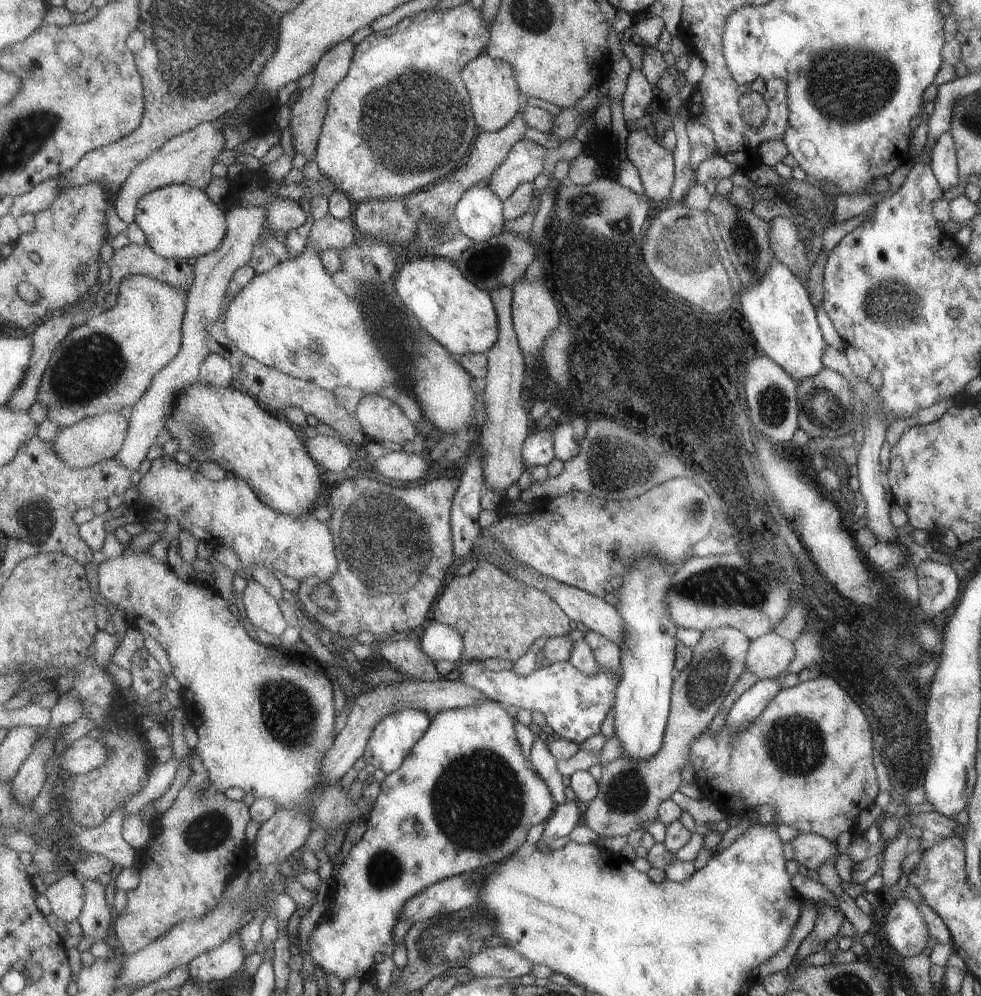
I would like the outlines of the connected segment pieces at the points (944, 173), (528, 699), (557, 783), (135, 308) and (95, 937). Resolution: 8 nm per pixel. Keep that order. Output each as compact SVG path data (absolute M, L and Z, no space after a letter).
M947 131L939 135L930 150L930 169L938 179L942 192L959 184L957 152L954 137Z
M481 661L461 662L459 664L461 681L469 686L480 688L489 699L502 703L507 708L524 708L543 713L546 723L555 734L566 741L581 744L585 738L599 733L599 726L605 720L609 708L613 706L613 690L619 682L619 674L599 669L594 675L579 672L569 661L549 663L539 667L526 677L520 677L511 670L489 672Z
M539 739L532 742L529 761L537 774L543 778L543 782L549 787L549 792L553 795L556 804L563 804L565 802L564 787L561 775L556 770L557 761L554 760L546 746Z
M129 275L123 279L115 308L89 320L82 319L54 350L37 397L37 403L46 408L46 418L58 428L63 428L93 415L119 413L125 406L134 407L150 390L155 375L181 350L188 292L149 275Z
M85 879L86 903L82 915L78 918L83 929L81 938L91 938L93 943L101 942L111 934L111 924L114 924L116 913L109 908L105 885L96 879Z

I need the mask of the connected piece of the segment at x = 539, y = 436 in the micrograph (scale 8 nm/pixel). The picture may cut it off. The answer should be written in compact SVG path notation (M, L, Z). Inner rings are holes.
M552 427L531 428L522 442L520 459L525 467L546 466L554 458L552 449Z

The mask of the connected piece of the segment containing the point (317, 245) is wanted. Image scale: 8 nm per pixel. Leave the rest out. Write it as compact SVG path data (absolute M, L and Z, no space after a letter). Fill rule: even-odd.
M329 214L321 220L312 222L313 228L306 244L313 247L320 256L325 249L343 251L360 236L353 218L336 219Z

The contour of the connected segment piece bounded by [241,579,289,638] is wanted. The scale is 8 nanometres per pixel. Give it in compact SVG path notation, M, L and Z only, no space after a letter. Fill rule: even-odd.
M251 580L242 592L242 602L247 614L246 620L251 620L269 634L278 638L287 630L285 614L279 608L279 602L259 580Z

